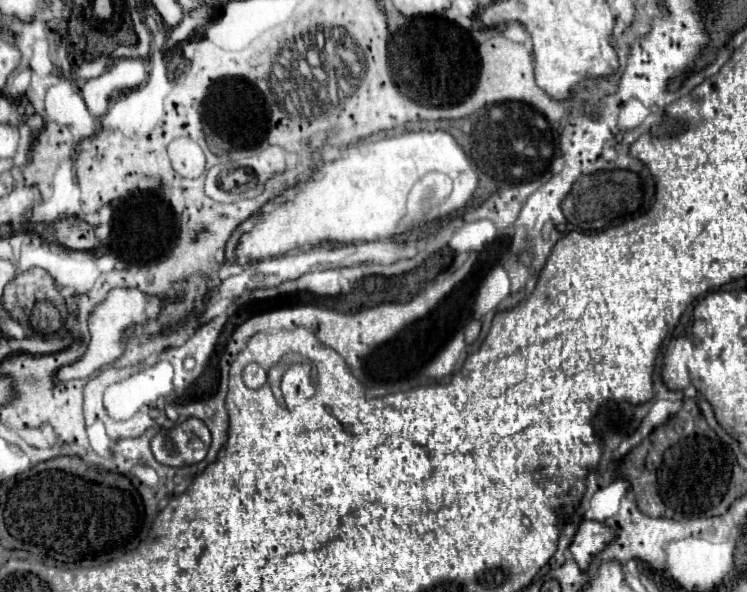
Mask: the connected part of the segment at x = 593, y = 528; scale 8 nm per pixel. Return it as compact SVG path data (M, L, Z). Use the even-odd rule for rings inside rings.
M584 520L570 544L570 552L578 568L586 572L588 564L596 558L596 554L614 542L614 536L616 532L612 526L594 520Z

